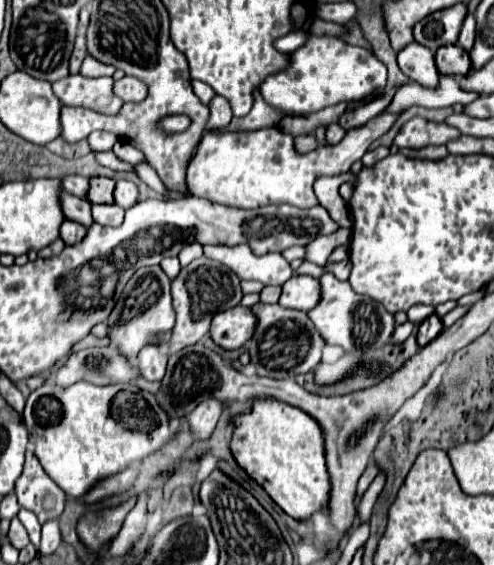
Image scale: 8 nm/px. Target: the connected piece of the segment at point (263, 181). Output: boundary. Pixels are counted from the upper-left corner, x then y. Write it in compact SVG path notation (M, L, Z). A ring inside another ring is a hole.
M382 112L368 120L360 128L346 132L342 142L334 146L318 146L308 154L298 154L292 144L292 136L282 132L278 126L260 128L252 132L222 132L206 134L200 142L198 154L188 164L186 186L192 196L206 198L216 204L236 208L260 208L272 202L288 202L292 206L308 208L316 206L312 184L318 176L334 176L348 172L350 166L364 156L374 140L384 136L400 114Z

